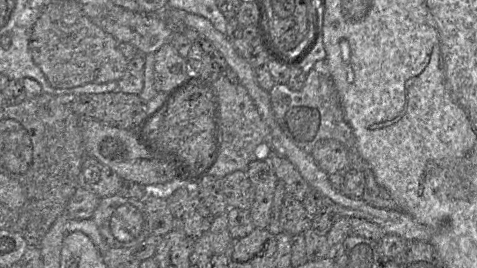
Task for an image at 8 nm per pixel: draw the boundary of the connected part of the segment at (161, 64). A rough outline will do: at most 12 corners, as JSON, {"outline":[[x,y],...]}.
{"outline":[[170,43],[154,53],[154,88],[167,93],[194,75]]}

